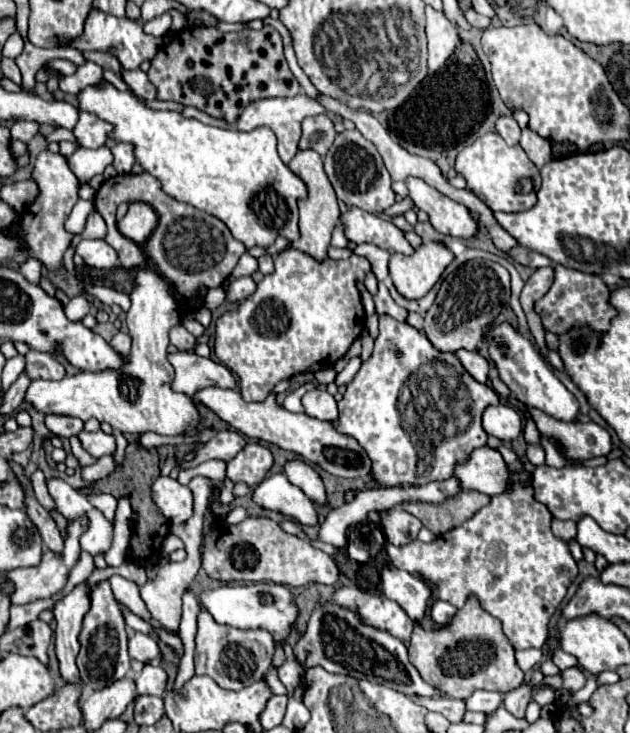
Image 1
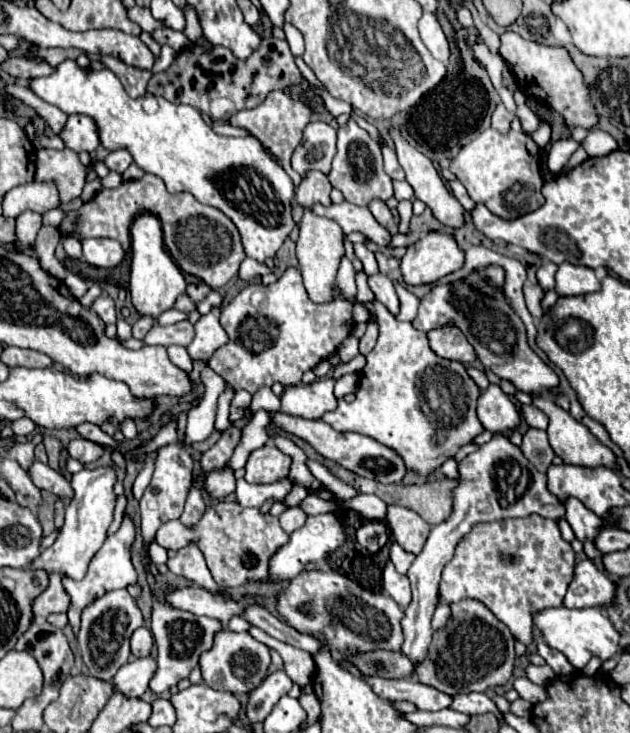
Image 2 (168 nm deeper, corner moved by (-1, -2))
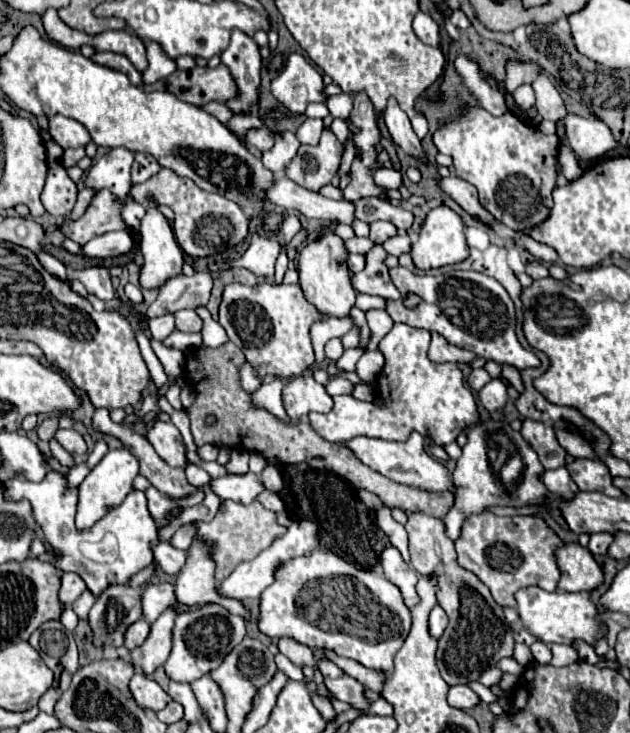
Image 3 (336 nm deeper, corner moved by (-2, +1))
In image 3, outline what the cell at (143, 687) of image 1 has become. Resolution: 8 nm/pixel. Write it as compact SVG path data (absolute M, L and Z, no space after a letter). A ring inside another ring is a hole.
M209 604L191 612L183 612L175 618L173 626L173 650L165 662L165 674L175 682L193 682L223 662L223 658L245 636L245 622L239 616L229 614L219 604Z

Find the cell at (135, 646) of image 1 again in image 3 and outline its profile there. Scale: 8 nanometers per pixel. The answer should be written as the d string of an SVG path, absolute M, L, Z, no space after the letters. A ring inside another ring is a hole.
M139 620L127 628L125 646L129 650L135 650L135 646L141 646L147 640L147 636L149 636L149 624L145 620Z

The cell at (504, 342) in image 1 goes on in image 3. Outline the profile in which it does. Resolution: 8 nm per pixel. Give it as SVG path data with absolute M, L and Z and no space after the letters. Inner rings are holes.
M395 266L389 270L393 284L405 296L407 292L415 292L423 298L423 302L415 310L407 310L401 300L387 302L387 314L395 322L405 322L413 328L425 328L429 332L443 334L451 344L473 350L477 356L485 360L493 360L497 364L509 364L517 370L539 368L539 358L525 350L515 334L517 316L513 300L507 290L495 280L479 272L463 272L463 270L447 270L437 276L417 276L407 268Z

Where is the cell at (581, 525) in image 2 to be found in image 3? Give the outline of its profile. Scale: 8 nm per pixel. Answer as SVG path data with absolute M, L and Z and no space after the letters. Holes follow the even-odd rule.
M563 466L559 470L547 470L541 480L549 488L549 492L555 494L561 502L569 502L579 492L577 484L571 480L567 468L563 468Z

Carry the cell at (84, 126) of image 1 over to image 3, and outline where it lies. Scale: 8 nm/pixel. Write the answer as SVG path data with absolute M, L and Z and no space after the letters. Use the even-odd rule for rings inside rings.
M59 114L49 120L49 134L61 148L79 148L91 142L91 136L81 122Z

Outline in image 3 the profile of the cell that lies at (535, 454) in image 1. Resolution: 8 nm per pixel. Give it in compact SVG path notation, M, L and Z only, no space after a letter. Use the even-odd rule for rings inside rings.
M523 420L523 430L521 436L525 442L537 452L541 464L547 470L555 470L559 466L565 466L565 450L559 446L555 432L551 424L537 422L537 420Z

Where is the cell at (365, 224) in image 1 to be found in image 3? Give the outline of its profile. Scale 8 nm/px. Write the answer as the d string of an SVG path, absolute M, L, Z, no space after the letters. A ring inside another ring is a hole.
M281 176L275 180L275 186L267 192L267 198L269 202L277 206L289 212L299 212L307 218L333 220L333 222L343 222L343 224L355 222L355 206L351 202L323 198L317 192L301 188L287 176Z

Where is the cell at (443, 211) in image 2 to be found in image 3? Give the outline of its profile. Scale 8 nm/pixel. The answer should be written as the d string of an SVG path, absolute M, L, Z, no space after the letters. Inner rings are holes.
M393 98L385 108L385 126L387 126L389 134L391 134L393 144L397 144L405 154L417 158L421 164L427 160L427 156L425 156L425 152L421 148L421 140L413 132L407 114L397 106L397 102Z

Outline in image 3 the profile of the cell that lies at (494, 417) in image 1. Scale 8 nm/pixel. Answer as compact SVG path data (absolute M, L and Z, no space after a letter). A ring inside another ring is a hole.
M491 380L479 390L479 402L483 404L487 412L501 410L507 404L507 400L509 396L507 396L507 386L503 380Z

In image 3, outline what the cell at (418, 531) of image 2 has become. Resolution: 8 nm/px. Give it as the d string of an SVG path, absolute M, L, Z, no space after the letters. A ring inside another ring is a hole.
M413 512L409 514L405 530L409 534L411 566L419 574L437 574L439 578L437 602L449 616L449 624L443 636L439 638L437 648L437 668L441 672L441 678L449 686L475 682L487 668L497 666L501 658L513 656L515 646L513 630L505 620L503 608L491 598L491 592L487 590L487 586L483 586L483 582L479 582L479 578L475 578L475 574L455 566L453 542L445 536L443 522L439 518L427 516L423 512Z

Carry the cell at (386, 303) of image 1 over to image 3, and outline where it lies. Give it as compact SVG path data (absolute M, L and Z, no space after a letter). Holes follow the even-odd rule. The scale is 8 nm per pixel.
M383 246L371 248L367 254L365 270L359 274L353 274L351 284L355 286L357 292L381 296L385 300L399 300L401 294L399 294L397 286L391 282L387 266L383 264L385 256L387 256L387 252L383 250Z

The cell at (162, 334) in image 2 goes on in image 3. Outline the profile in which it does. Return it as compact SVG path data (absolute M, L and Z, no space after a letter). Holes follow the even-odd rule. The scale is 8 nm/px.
M179 310L175 312L175 326L179 332L199 332L201 330L201 318L195 314L195 310Z

